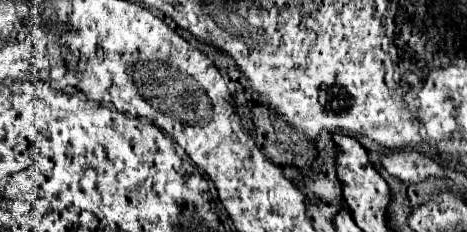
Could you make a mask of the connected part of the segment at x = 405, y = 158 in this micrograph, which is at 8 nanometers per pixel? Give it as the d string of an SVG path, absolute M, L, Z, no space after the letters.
M398 152L382 156L380 162L392 176L402 180L404 184L418 184L434 174L442 174L442 170L430 158L418 152Z

